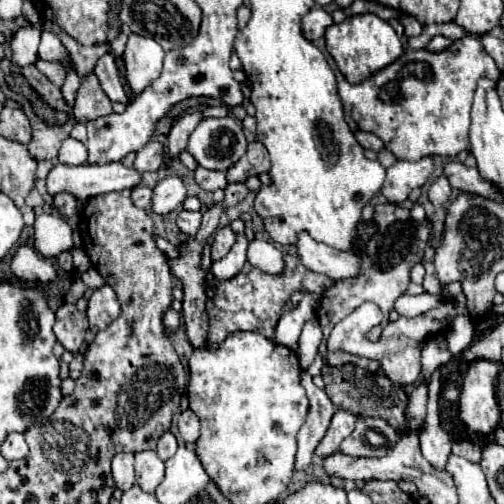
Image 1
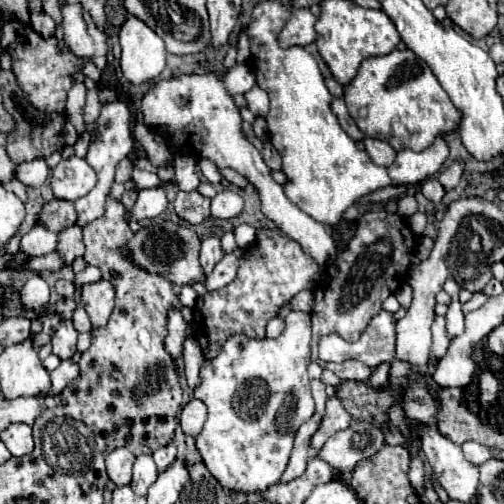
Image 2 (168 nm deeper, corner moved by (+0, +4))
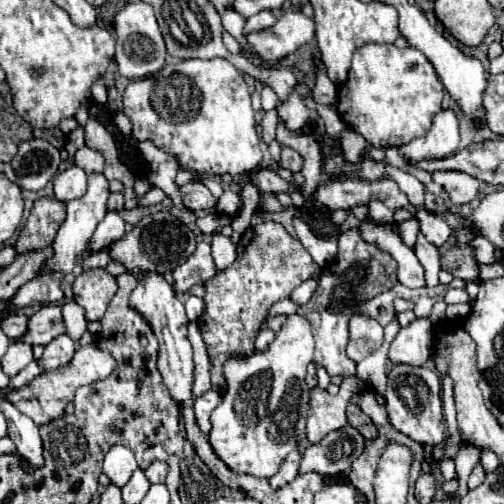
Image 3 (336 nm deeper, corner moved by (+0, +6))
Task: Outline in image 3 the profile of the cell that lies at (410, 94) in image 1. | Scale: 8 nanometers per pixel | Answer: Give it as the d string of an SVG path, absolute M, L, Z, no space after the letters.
M370 43L370 45L360 47L354 53L348 79L338 89L336 109L342 117L342 121L348 127L352 127L356 133L362 133L362 137L366 137L366 141L370 141L370 145L400 147L400 145L410 143L416 137L426 135L426 129L430 129L430 121L434 119L434 113L442 111L442 97L444 97L444 85L440 83L434 67L424 57L424 53L420 53L418 49L412 49L412 47L398 49L396 45Z

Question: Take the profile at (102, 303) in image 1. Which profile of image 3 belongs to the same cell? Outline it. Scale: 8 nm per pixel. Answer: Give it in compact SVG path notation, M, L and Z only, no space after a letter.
M88 269L74 281L74 301L84 307L88 321L100 321L118 285L104 269Z

